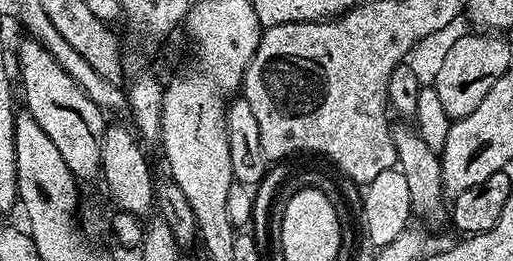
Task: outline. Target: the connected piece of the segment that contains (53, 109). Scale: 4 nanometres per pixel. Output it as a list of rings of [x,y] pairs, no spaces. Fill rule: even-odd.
[[[26,40],[19,45],[19,73],[17,69],[21,101],[27,104],[24,105],[26,112],[31,113],[37,127],[53,139],[57,151],[61,151],[61,159],[65,159],[75,178],[98,178],[103,164],[104,110],[99,109],[97,103],[85,95],[85,91],[81,91],[79,84],[67,74],[61,63],[57,63],[57,59],[53,59],[40,41]]]

